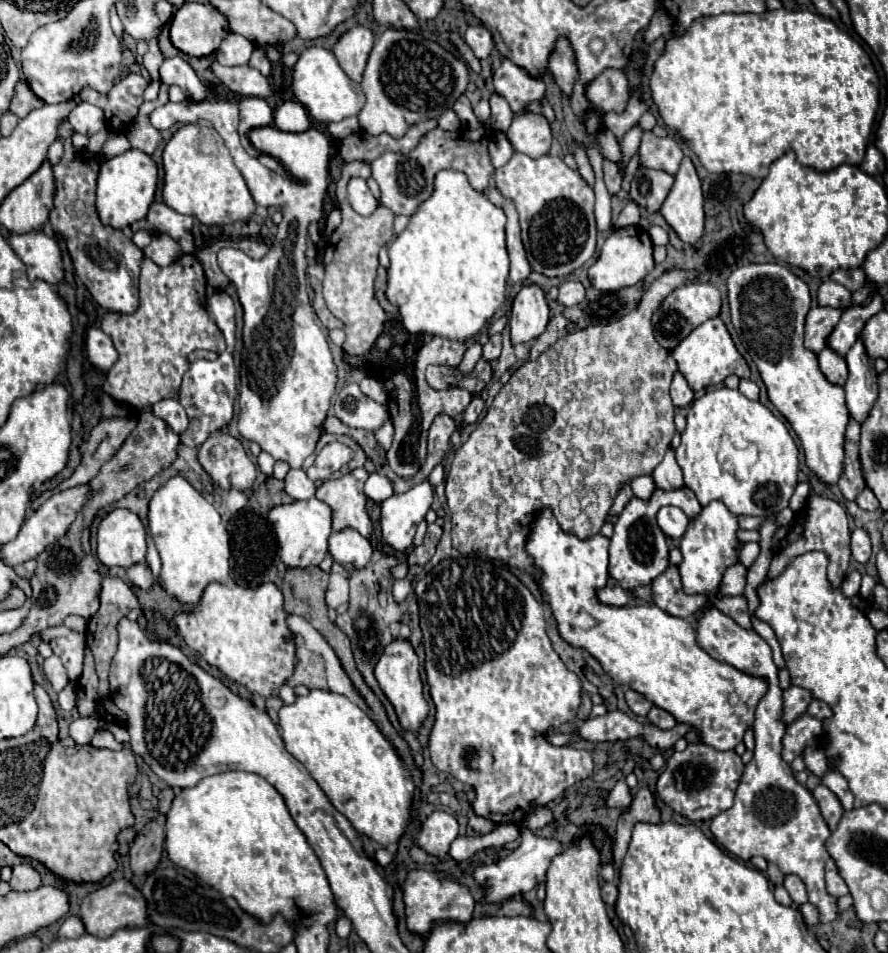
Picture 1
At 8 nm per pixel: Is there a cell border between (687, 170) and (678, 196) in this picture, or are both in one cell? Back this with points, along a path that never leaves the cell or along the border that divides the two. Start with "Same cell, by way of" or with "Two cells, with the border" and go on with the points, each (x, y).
Same cell, by way of (682, 182)

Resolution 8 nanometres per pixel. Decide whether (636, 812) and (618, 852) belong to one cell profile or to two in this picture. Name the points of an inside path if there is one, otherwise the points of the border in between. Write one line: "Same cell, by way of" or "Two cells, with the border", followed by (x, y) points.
Same cell, by way of (621, 847)

